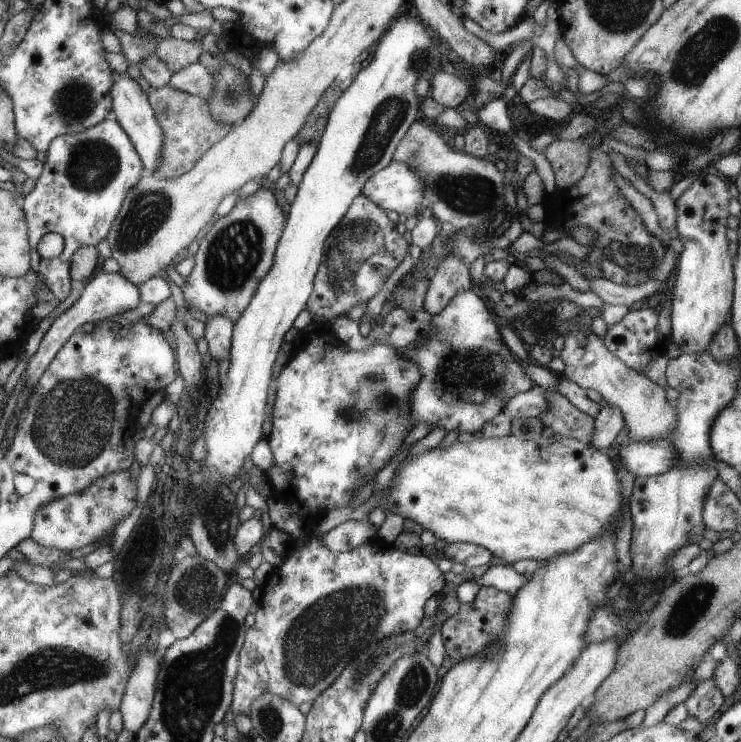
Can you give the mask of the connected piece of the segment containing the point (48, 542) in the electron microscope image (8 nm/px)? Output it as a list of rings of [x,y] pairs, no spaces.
[[[127,469],[111,471],[95,480],[84,491],[60,496],[39,507],[34,514],[30,537],[39,545],[66,553],[83,548],[101,538],[105,532],[113,531],[117,523],[133,510],[135,488],[137,483],[130,481],[130,472]]]

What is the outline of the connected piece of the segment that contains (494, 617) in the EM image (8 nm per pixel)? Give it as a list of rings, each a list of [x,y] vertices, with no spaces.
[[[480,586],[471,602],[460,604],[456,614],[441,619],[439,630],[444,652],[453,665],[477,655],[487,647],[487,644],[493,645],[499,638],[499,630],[503,625],[505,614],[509,612],[509,606],[511,606],[511,593]]]

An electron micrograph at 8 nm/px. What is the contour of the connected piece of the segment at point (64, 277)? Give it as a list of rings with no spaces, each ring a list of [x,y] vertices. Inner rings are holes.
[[[106,118],[88,129],[70,135],[54,136],[44,152],[45,161],[36,167],[38,177],[35,184],[21,202],[31,250],[30,268],[42,277],[46,287],[59,301],[63,301],[69,294],[69,256],[73,256],[79,247],[95,247],[106,236],[112,224],[111,220],[116,218],[127,191],[138,182],[141,162],[129,139],[118,121]],[[48,232],[59,234],[63,238],[64,247],[56,257],[45,260],[37,254],[36,246],[39,239]]]

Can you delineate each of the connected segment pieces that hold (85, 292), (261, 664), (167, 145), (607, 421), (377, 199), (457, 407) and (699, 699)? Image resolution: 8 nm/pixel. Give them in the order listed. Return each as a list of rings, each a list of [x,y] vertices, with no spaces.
[[[98,272],[96,276],[84,283],[81,287],[78,299],[66,308],[62,313],[58,314],[51,322],[47,331],[43,334],[37,350],[28,360],[25,367],[26,379],[22,386],[34,387],[39,375],[44,371],[47,363],[55,356],[59,347],[75,332],[84,322],[97,322],[101,319],[107,319],[113,314],[121,314],[126,310],[135,308],[140,302],[138,288],[133,286],[127,279],[115,273]]]
[[[269,496],[265,502],[271,525],[294,540],[302,534],[302,546],[295,551],[294,545],[285,560],[270,571],[261,586],[262,594],[254,614],[254,624],[247,629],[238,652],[234,702],[231,703],[234,716],[237,713],[249,716],[250,702],[263,693],[273,693],[294,705],[314,701],[342,674],[344,666],[359,650],[382,639],[405,632],[413,633],[424,617],[425,600],[435,596],[447,582],[428,557],[416,552],[413,554],[413,550],[401,552],[379,537],[350,551],[331,552],[322,545],[319,535],[311,535],[305,530],[309,525],[288,504],[274,496]]]
[[[168,82],[160,87],[149,87],[146,94],[154,116],[162,129],[162,157],[153,174],[165,180],[177,179],[185,175],[191,167],[202,158],[207,150],[218,143],[229,131],[233,124],[219,124],[211,117],[211,108],[206,100],[172,87]]]
[[[607,403],[594,416],[592,437],[589,440],[596,449],[604,448],[613,442],[624,426],[622,412],[617,406]]]
[[[392,160],[381,170],[371,175],[366,180],[360,194],[366,196],[373,204],[379,205],[384,211],[395,210],[398,214],[403,213],[408,218],[410,216],[418,216],[417,208],[422,206],[420,202],[423,198],[422,180],[412,171],[406,164]]]
[[[471,288],[458,292],[441,312],[419,325],[418,334],[423,337],[422,341],[396,350],[403,359],[414,361],[420,372],[420,381],[410,392],[411,428],[419,422],[425,422],[432,429],[443,428],[446,433],[454,430],[458,435],[465,436],[465,433],[481,432],[488,421],[501,413],[514,394],[525,392],[533,386],[533,382],[523,374],[519,364],[509,362],[513,358],[501,342],[499,330],[493,324],[489,310],[483,306],[483,300]]]
[[[711,676],[693,688],[683,704],[687,709],[687,716],[693,716],[705,723],[707,718],[717,713],[723,698]]]

